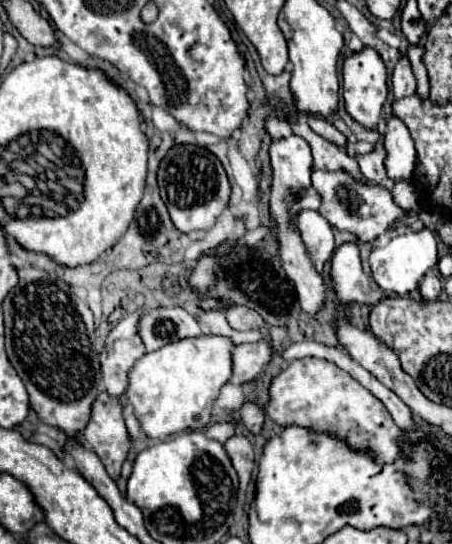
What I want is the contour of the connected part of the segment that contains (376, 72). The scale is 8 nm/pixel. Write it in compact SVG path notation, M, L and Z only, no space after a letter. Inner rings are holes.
M363 47L361 51L355 51L345 57L343 61L343 99L347 113L361 125L375 129L377 121L381 119L381 109L387 99L387 69L381 61L381 55L375 49Z

